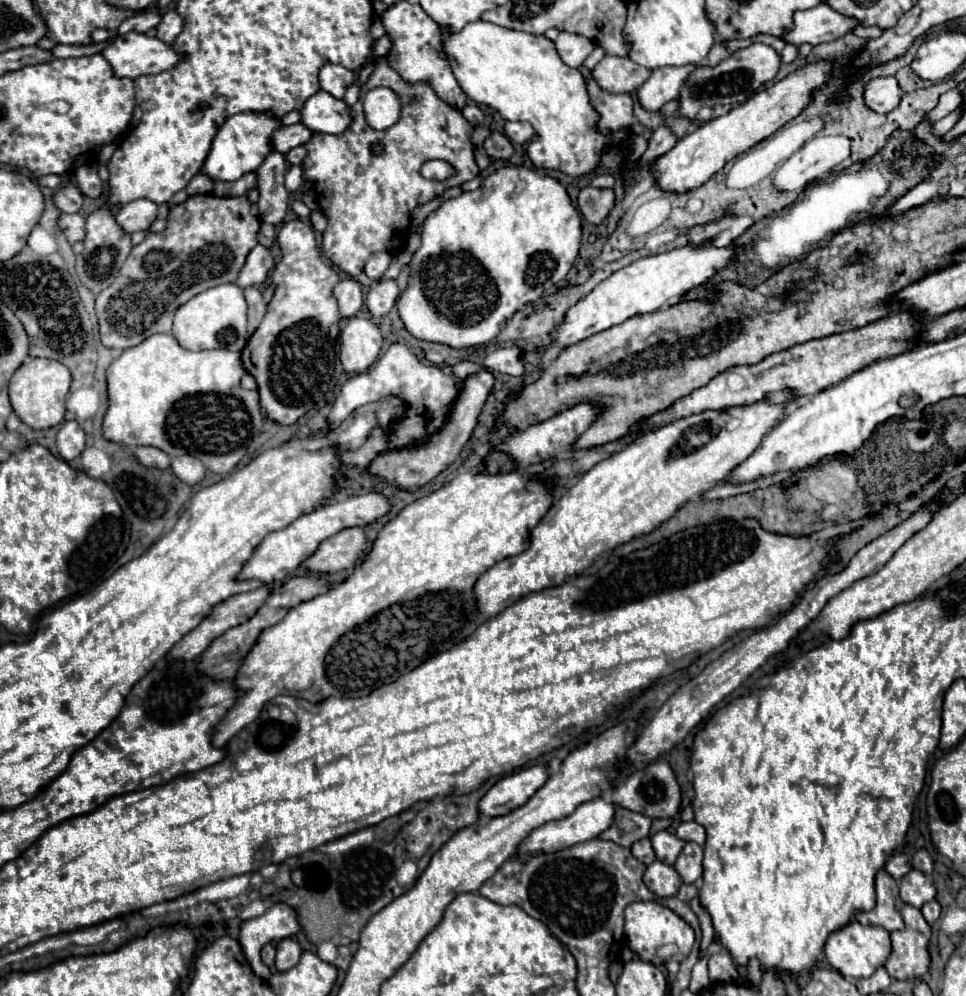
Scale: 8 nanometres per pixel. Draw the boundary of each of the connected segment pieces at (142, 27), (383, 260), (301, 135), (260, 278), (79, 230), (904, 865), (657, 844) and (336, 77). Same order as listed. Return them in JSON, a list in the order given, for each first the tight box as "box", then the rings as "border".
[{"box":[118,10,160,34],"border":[[[148,10],[148,12],[142,12],[138,16],[124,20],[118,26],[118,34],[126,34],[126,32],[132,32],[132,30],[134,32],[146,32],[146,30],[154,28],[158,22],[160,22],[160,14],[156,10]]]},{"box":[364,252,392,280],"border":[[[376,252],[376,254],[372,254],[368,258],[368,262],[366,262],[366,268],[364,268],[366,276],[372,278],[372,280],[382,278],[382,274],[386,272],[386,268],[390,266],[390,260],[392,260],[392,256],[388,252]]]},{"box":[270,124,312,154],"border":[[[294,124],[294,126],[286,126],[286,128],[278,128],[274,130],[270,144],[274,152],[286,154],[288,150],[302,146],[308,142],[308,138],[312,136],[312,132],[308,132],[308,128],[304,128],[302,124]]]},{"box":[236,244,274,288],"border":[[[258,244],[256,248],[250,250],[244,268],[238,274],[236,284],[240,288],[248,288],[248,286],[260,286],[266,282],[268,272],[274,268],[274,258],[270,254],[268,248],[264,248],[262,244]]]},{"box":[58,214,86,244],"border":[[[62,214],[58,220],[58,226],[66,234],[70,244],[84,240],[84,236],[86,236],[84,224],[86,224],[86,220],[80,214]]]},{"box":[886,854,912,880],"border":[[[894,854],[888,862],[886,862],[886,872],[890,876],[894,876],[896,880],[900,880],[904,874],[908,874],[912,870],[910,858],[906,854]]]},{"box":[650,832,684,864],"border":[[[656,832],[654,836],[650,836],[652,840],[652,848],[656,852],[656,858],[664,864],[674,864],[678,854],[682,852],[684,848],[684,840],[680,840],[678,836],[674,836],[672,832]]]},{"box":[320,64,354,98],"border":[[[324,64],[320,68],[320,88],[334,98],[342,98],[346,88],[354,82],[354,72],[338,64]]]}]

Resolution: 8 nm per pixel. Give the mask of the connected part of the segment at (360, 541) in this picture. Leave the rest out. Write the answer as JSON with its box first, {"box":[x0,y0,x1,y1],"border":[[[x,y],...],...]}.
{"box":[304,528,368,574],"border":[[[346,528],[324,540],[320,548],[304,562],[304,568],[320,574],[352,570],[368,546],[364,528]]]}

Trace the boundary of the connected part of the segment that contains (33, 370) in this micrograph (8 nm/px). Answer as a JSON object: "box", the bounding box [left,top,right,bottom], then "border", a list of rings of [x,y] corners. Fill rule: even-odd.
{"box":[10,358,70,430],"border":[[[28,358],[12,376],[10,380],[10,402],[16,412],[16,416],[28,424],[34,430],[44,430],[58,426],[64,420],[64,404],[66,394],[70,388],[70,370],[56,362],[56,360],[44,360],[44,358]]]}

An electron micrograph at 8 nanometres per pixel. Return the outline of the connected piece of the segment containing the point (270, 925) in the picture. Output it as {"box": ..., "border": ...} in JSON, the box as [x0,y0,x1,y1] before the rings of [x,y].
{"box":[240,904,300,980],"border":[[[274,904],[262,916],[244,920],[240,926],[240,946],[252,970],[268,980],[270,970],[260,960],[260,950],[268,942],[280,942],[300,930],[296,912],[288,904]]]}

